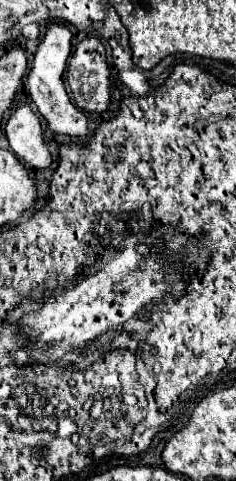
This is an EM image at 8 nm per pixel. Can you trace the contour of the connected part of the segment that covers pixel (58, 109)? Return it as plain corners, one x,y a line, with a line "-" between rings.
48,22
44,38
36,46
32,70
28,72
28,94
34,100
34,104
38,106
40,114
48,120
48,128
52,132
62,134
62,136
82,138
82,136
88,134
88,120
70,102
70,98
68,98
68,94
64,90
64,82
62,82
62,74
64,74
64,68
66,68
70,52
72,52
72,32
60,22

